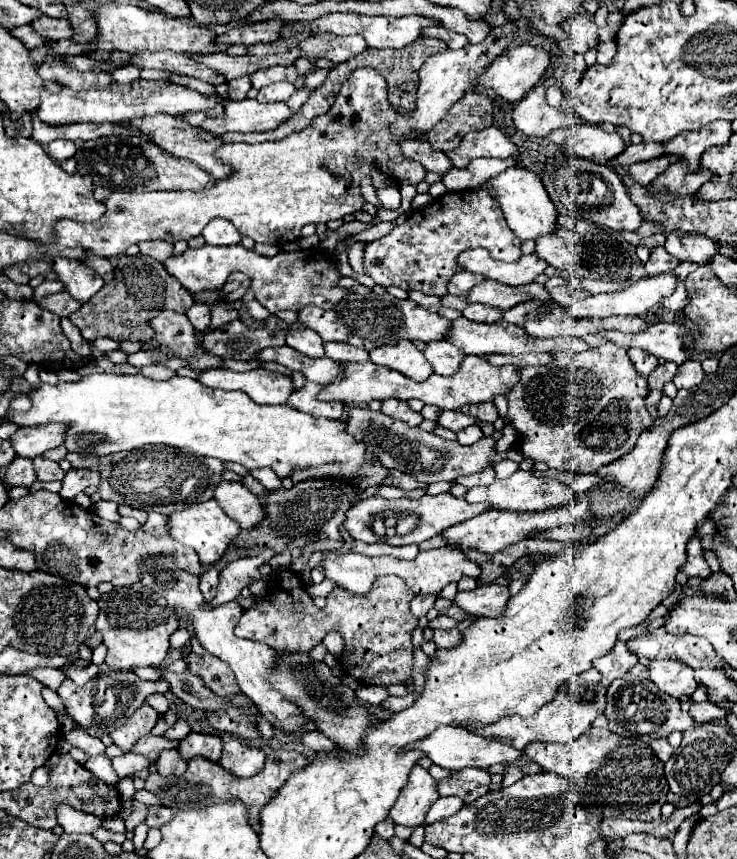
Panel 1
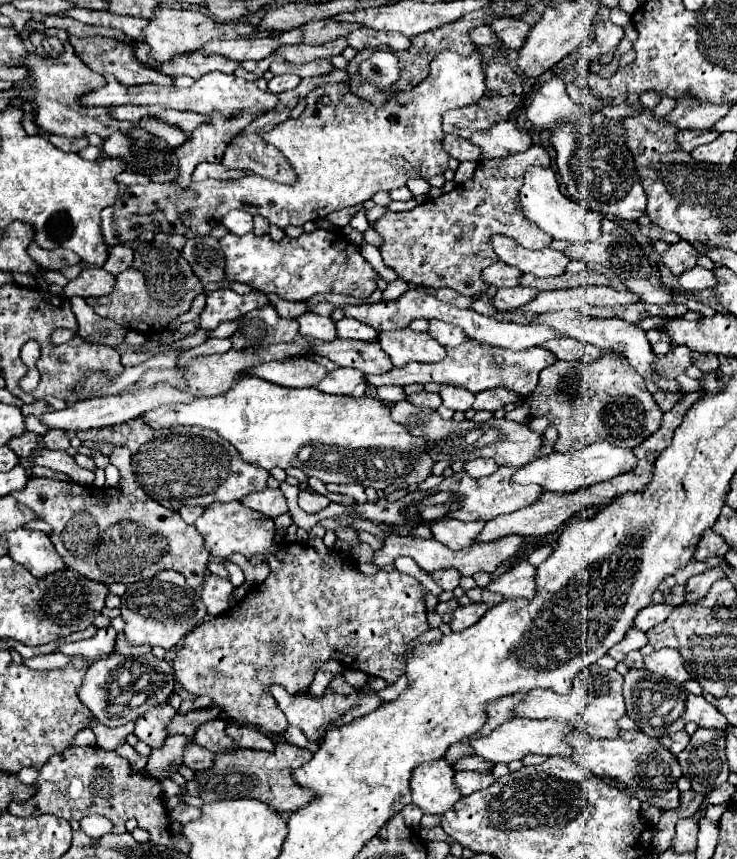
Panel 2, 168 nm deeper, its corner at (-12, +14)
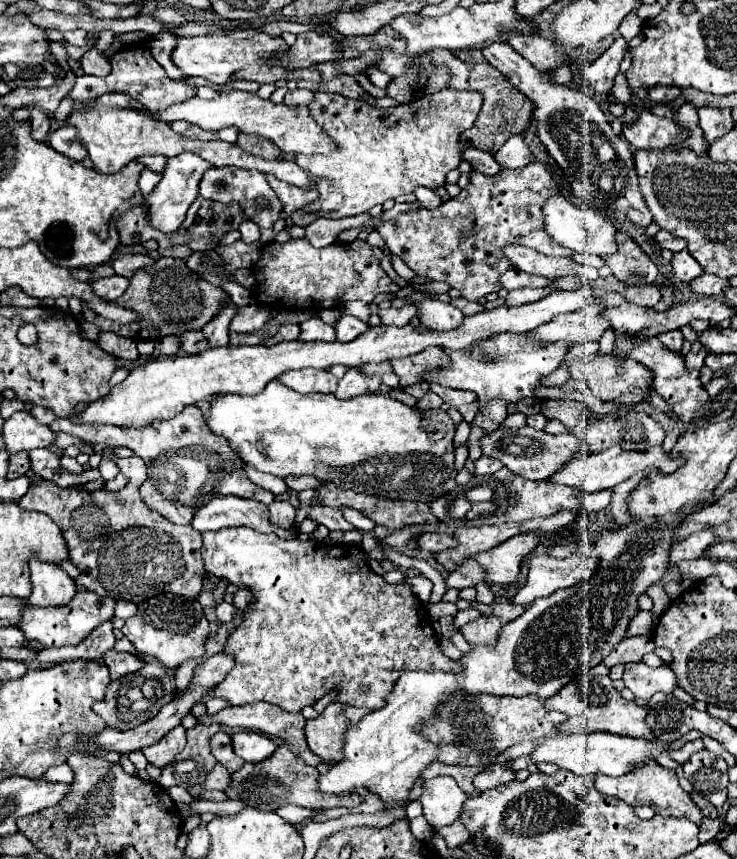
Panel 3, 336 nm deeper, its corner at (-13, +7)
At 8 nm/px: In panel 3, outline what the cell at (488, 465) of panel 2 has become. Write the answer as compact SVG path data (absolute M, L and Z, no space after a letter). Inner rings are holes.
M482 455L478 461L474 461L474 465L476 465L476 471L474 471L476 475L492 475L494 471L504 467L500 461L494 461L492 457L486 457L486 455Z

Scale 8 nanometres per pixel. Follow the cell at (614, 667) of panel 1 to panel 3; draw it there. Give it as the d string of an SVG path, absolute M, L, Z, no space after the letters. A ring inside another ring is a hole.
M638 635L638 637L626 637L626 641L622 641L622 645L618 645L618 649L614 649L614 653L610 653L610 657L606 657L606 661L602 661L606 667L618 665L618 663L630 663L630 661L642 661L642 657L650 651L654 651L654 639L652 635Z

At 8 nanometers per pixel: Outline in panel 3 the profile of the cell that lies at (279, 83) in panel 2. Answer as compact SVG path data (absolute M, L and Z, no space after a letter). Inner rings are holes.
M290 89L284 97L284 105L288 105L288 107L310 105L312 101L314 101L314 93L308 89Z

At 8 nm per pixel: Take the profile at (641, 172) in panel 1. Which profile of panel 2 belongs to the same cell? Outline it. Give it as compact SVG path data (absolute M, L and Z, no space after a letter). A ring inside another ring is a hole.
M681 130L681 132L677 132L677 144L685 152L691 152L693 148L697 148L701 144L709 144L715 138L717 138L717 132L713 132L713 130Z

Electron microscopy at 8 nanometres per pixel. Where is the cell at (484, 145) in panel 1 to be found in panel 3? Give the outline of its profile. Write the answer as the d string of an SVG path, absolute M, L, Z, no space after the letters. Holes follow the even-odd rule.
M512 135L496 153L494 153L496 161L502 167L508 169L520 169L530 165L530 161L534 161L534 155L530 151L530 147L524 143L524 139L520 135Z

